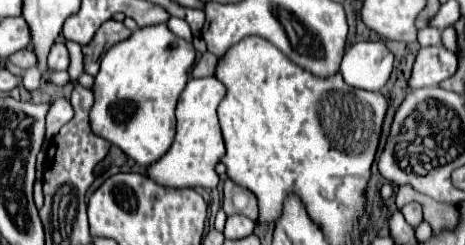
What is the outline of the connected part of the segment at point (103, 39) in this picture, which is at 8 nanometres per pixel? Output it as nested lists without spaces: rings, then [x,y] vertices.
[[[106,21],[102,23],[102,27],[96,31],[94,39],[82,47],[82,53],[84,53],[84,71],[88,75],[96,75],[98,73],[98,67],[100,67],[100,57],[110,49],[114,47],[116,43],[128,39],[132,35],[130,29],[124,27],[124,23],[118,23],[118,21]]]

